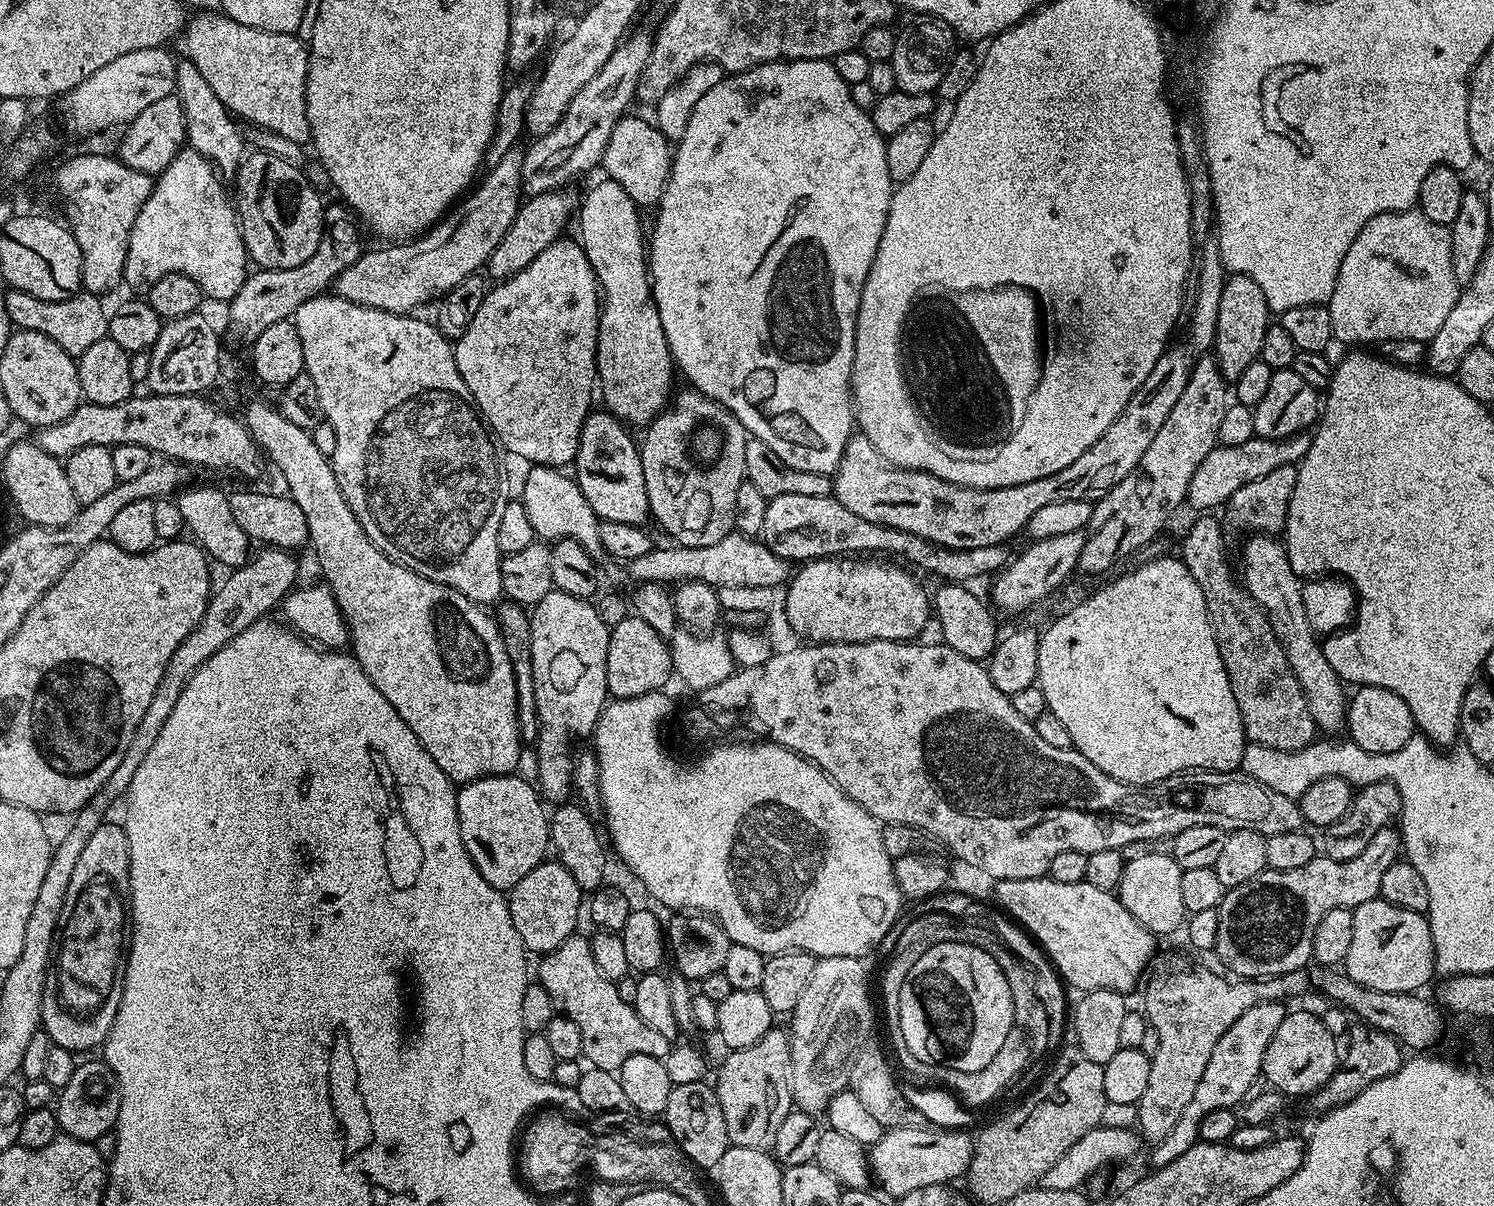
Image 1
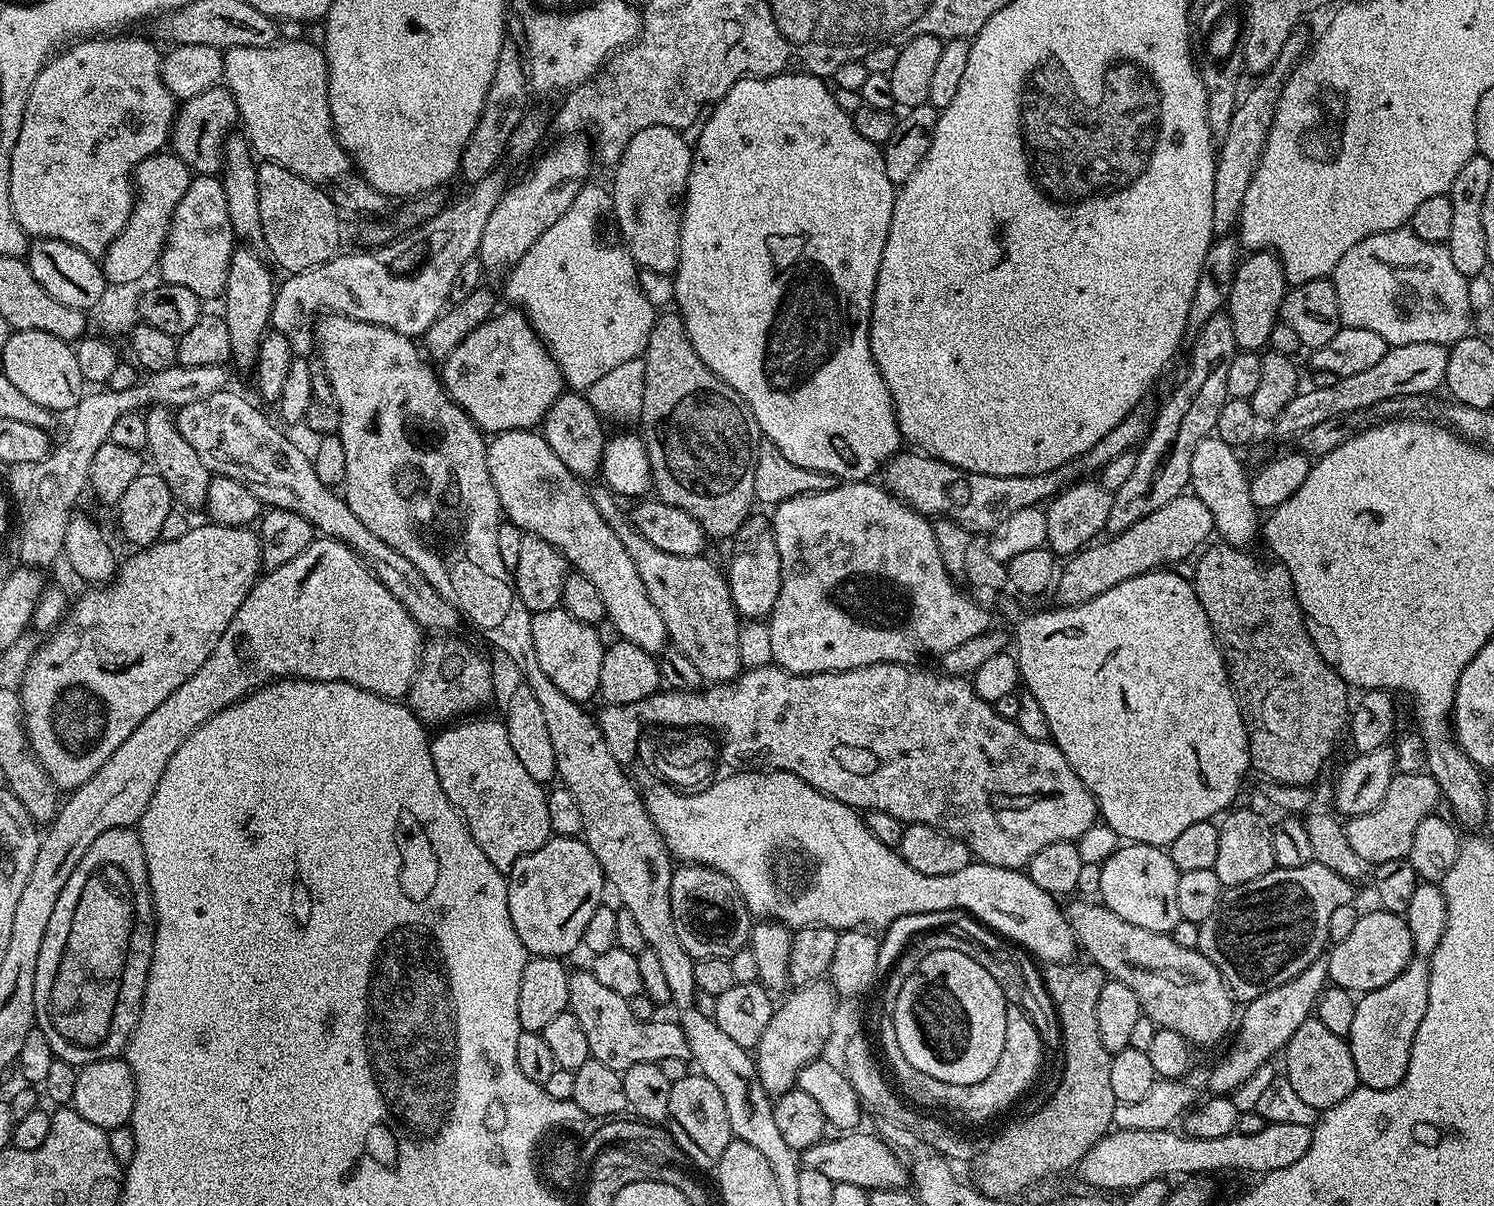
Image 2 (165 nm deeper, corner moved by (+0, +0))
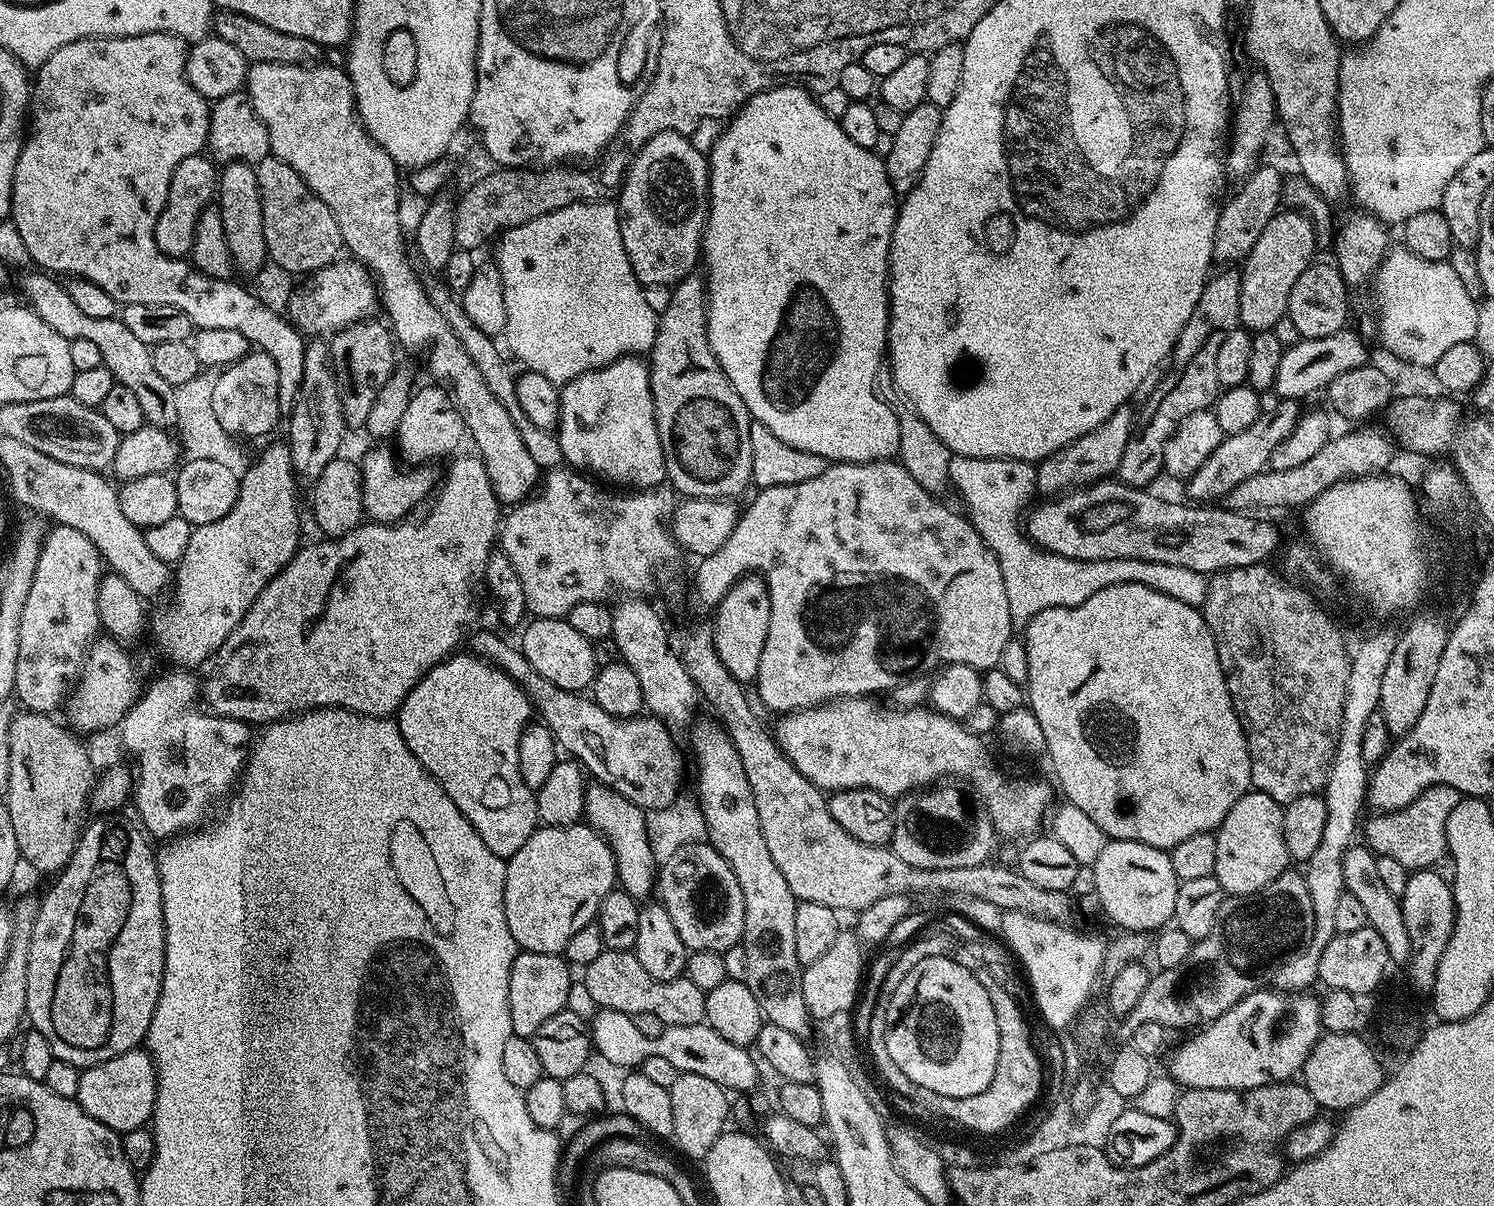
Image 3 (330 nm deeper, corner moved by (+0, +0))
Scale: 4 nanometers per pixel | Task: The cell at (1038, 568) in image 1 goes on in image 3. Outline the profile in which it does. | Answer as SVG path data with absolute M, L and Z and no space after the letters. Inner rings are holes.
M1125 406L1114 410L1102 426L1094 426L1090 434L1082 434L1074 442L1070 442L1062 450L1050 454L1036 464L1036 492L1048 498L1067 494L1077 488L1094 484L1098 480L1107 480L1119 469L1122 454L1126 450L1126 442L1132 437L1134 419L1131 407Z

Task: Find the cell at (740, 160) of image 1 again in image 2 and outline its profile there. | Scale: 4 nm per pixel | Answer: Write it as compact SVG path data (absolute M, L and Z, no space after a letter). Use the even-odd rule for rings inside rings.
M782 72L779 76L742 79L734 86L730 86L730 90L721 100L716 101L713 113L710 115L710 120L702 126L702 138L698 138L698 142L692 148L692 165L690 166L690 174L688 175L688 186L685 188L682 197L680 260L676 264L674 273L677 304L675 304L675 307L678 309L680 317L684 319L686 334L690 338L690 342L694 346L698 358L702 358L702 362L706 362L706 366L715 376L725 380L747 402L750 410L754 414L754 418L758 422L761 433L767 439L774 441L778 446L778 450L782 450L782 454L786 454L786 458L790 458L790 462L794 462L798 466L806 466L810 470L829 472L837 476L841 481L851 482L854 480L868 480L869 478L875 477L872 475L875 472L877 475L878 469L887 464L890 457L896 455L902 444L900 426L896 422L896 409L892 407L892 395L888 392L888 387L878 370L878 366L872 360L870 338L868 337L868 331L872 325L874 290L878 282L878 270L882 266L882 254L886 250L886 238L890 230L892 211L896 205L896 192L894 191L893 184L890 182L890 178L886 178L886 166L884 165L884 153L881 145L862 138L862 134L856 132L856 128L852 125L851 115L844 112L841 106L838 106L833 96L833 89L829 86L827 88L824 84L827 83L821 77L809 76L806 72Z

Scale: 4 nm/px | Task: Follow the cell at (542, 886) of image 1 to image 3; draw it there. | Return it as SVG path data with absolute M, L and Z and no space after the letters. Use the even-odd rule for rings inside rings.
M587 823L569 828L537 827L518 854L507 857L504 913L517 949L555 956L582 926L593 923L596 911L617 883L610 846Z

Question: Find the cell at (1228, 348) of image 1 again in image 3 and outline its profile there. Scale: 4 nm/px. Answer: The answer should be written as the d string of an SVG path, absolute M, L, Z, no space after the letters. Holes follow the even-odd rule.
M1281 210L1266 222L1266 230L1262 230L1239 269L1242 286L1240 322L1249 332L1270 332L1283 316L1288 315L1290 290L1294 290L1294 282L1298 282L1298 277L1313 263L1316 235L1311 217L1299 210Z

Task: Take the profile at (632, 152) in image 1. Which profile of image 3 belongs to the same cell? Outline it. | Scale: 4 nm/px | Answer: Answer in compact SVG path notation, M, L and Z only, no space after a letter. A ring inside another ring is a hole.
M659 132L654 134L654 138L650 138L650 142L646 142L640 148L640 151L631 157L628 171L624 173L624 182L620 186L618 211L620 213L620 229L622 230L622 246L626 246L626 254L630 258L630 266L641 284L645 286L651 286L651 284L675 286L682 278L693 275L695 268L692 267L698 264L698 261L701 259L704 228L708 225L708 161L705 153L694 150L691 139L685 133Z

